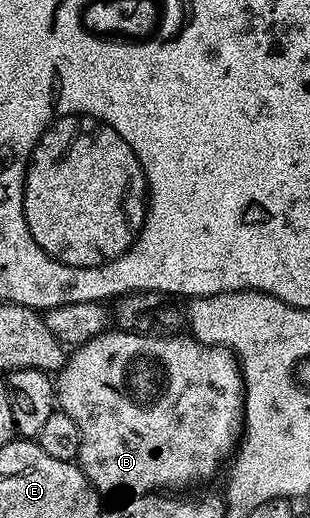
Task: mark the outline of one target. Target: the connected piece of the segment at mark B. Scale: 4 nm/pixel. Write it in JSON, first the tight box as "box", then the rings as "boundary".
{"box":[54,328,244,496],"boundary":[[[119,328],[109,329],[107,332],[100,335],[99,338],[93,338],[91,342],[82,344],[75,347],[67,355],[66,361],[63,366],[60,367],[58,373],[54,378],[54,385],[56,387],[56,400],[59,409],[66,412],[66,416],[70,416],[70,420],[74,420],[74,424],[78,424],[80,429],[80,457],[78,459],[78,465],[81,472],[88,478],[88,483],[91,486],[95,486],[100,491],[101,495],[108,496],[108,494],[124,494],[120,496],[135,496],[138,494],[150,494],[153,492],[180,492],[183,486],[192,486],[195,482],[204,482],[207,478],[212,478],[216,474],[216,469],[220,465],[223,467],[225,463],[231,459],[240,440],[241,433],[244,428],[244,380],[240,377],[240,364],[236,360],[236,355],[231,350],[227,350],[225,346],[203,346],[201,342],[196,341],[191,336],[185,336],[185,338],[179,338],[176,334],[154,334],[155,332],[137,333],[134,330],[123,330]]]}

